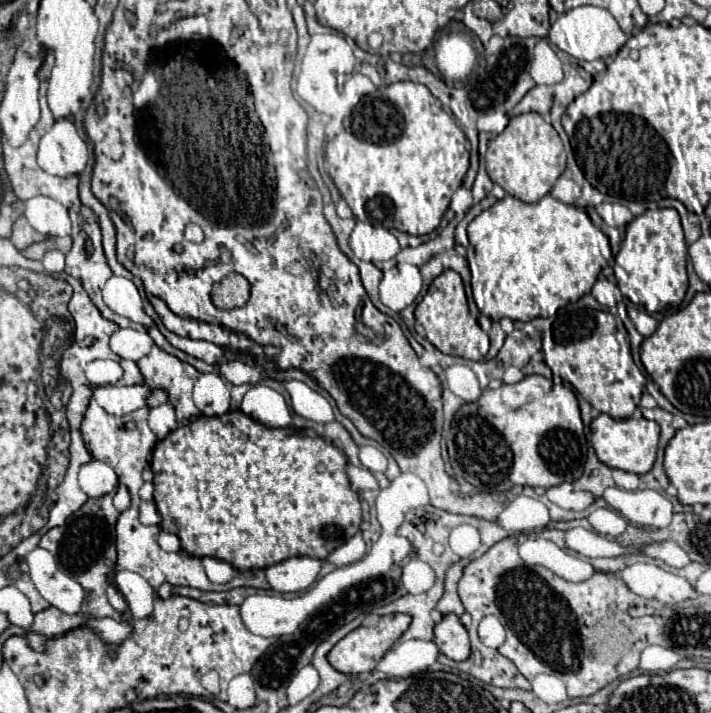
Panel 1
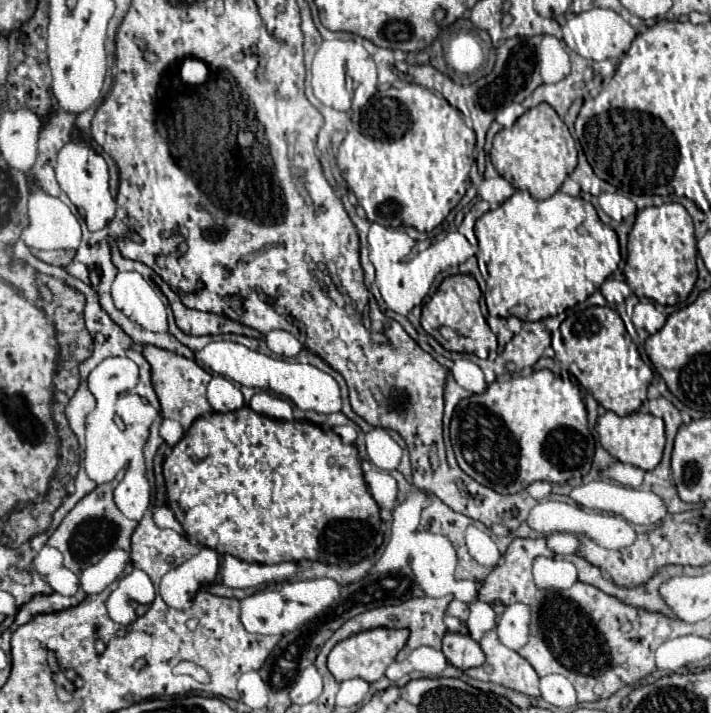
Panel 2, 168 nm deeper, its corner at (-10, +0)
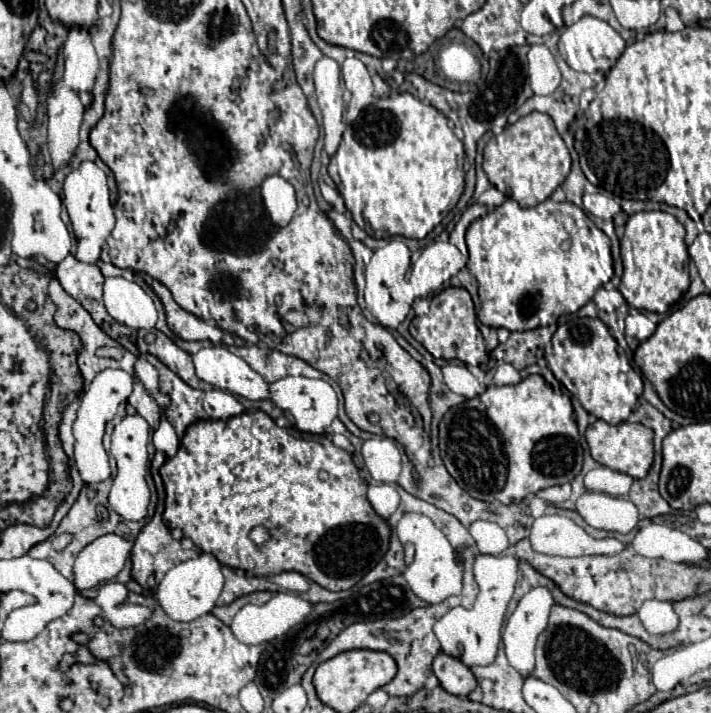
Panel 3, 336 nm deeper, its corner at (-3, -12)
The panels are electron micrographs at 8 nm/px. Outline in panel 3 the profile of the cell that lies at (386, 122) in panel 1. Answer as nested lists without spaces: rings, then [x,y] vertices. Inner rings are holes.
[[[411,94],[397,98],[377,98],[343,132],[337,154],[329,162],[329,176],[341,192],[353,222],[371,238],[405,236],[423,240],[457,204],[465,186],[465,148],[455,136],[449,120],[429,104]]]

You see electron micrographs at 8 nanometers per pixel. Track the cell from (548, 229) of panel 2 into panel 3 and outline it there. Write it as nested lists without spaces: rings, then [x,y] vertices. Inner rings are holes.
[[[507,198],[499,208],[475,220],[467,228],[469,262],[467,268],[479,284],[480,322],[491,328],[507,328],[511,332],[535,330],[539,326],[556,324],[559,316],[573,314],[591,302],[597,288],[614,277],[610,239],[587,218],[587,214],[571,202],[553,202],[547,198],[535,208],[519,208]]]

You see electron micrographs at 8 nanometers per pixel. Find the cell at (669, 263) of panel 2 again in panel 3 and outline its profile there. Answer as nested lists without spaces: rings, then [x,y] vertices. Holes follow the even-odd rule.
[[[637,212],[629,216],[625,236],[621,238],[621,258],[625,272],[619,292],[625,296],[627,304],[637,310],[667,314],[689,288],[689,252],[685,246],[685,228],[667,212]]]

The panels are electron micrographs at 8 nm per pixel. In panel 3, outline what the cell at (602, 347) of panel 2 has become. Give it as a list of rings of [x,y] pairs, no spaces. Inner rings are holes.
[[[575,316],[563,322],[544,349],[544,358],[555,378],[581,402],[581,406],[607,424],[625,422],[643,392],[642,376],[631,368],[625,351],[599,318]],[[621,372],[627,382],[621,382]]]

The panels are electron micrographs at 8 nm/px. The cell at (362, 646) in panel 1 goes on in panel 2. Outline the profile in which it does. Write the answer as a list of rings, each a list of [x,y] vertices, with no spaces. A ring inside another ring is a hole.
[[[374,628],[360,634],[354,634],[342,642],[338,642],[332,652],[328,654],[328,670],[338,682],[350,678],[362,678],[366,682],[376,682],[384,676],[384,670],[396,660],[396,654],[404,648],[408,640],[408,630],[388,630],[388,628]]]

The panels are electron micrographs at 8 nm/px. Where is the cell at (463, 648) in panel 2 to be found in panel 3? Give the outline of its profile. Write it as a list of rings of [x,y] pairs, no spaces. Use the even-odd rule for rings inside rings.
[[[439,652],[433,660],[433,674],[441,682],[441,686],[455,696],[469,696],[475,688],[477,680],[469,666],[465,666],[459,658],[453,658],[445,652]]]

